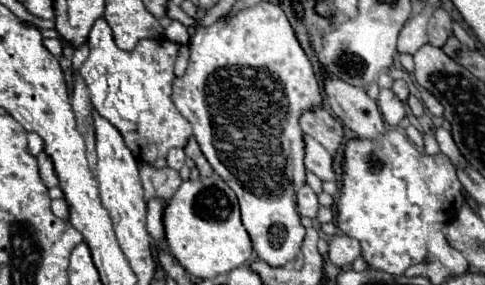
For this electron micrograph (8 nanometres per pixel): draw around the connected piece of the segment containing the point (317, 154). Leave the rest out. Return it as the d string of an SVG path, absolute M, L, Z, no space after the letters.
M304 136L304 142L306 142L306 158L304 158L306 168L314 172L320 180L334 180L336 174L332 170L332 154L310 136Z

